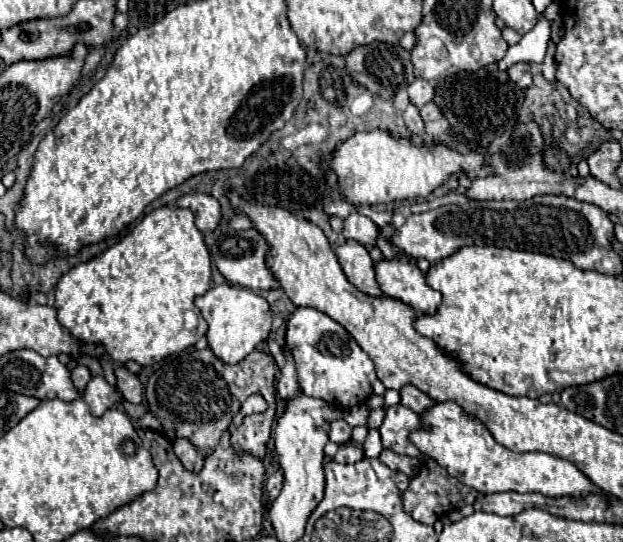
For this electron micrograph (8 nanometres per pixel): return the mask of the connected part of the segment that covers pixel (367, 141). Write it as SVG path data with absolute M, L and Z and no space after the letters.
M385 131L351 135L329 157L327 167L339 175L341 195L351 203L363 203L363 205L427 197L445 179L449 179L451 173L463 171L471 179L479 175L485 177L487 173L491 173L491 167L485 165L485 153L457 155L453 149L443 145L427 147L427 145L413 145L403 139L395 141Z

